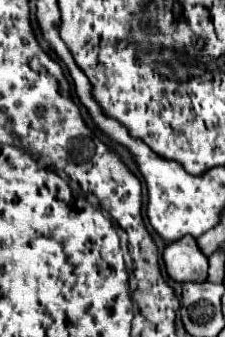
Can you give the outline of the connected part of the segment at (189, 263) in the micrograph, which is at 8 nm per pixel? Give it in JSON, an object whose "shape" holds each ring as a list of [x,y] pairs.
{"shape":[[[183,236],[171,242],[163,252],[167,274],[177,282],[205,282],[209,258],[199,248],[193,236]]]}

